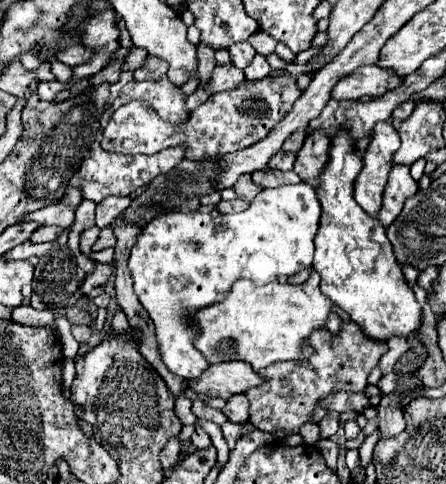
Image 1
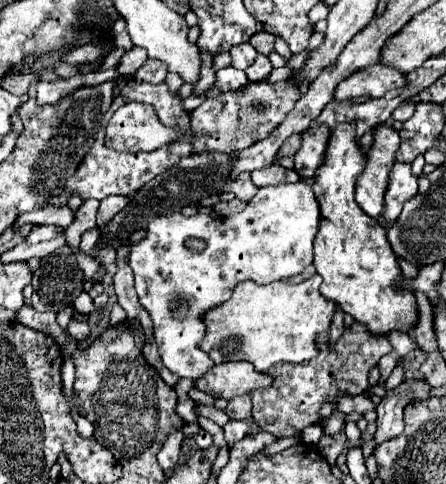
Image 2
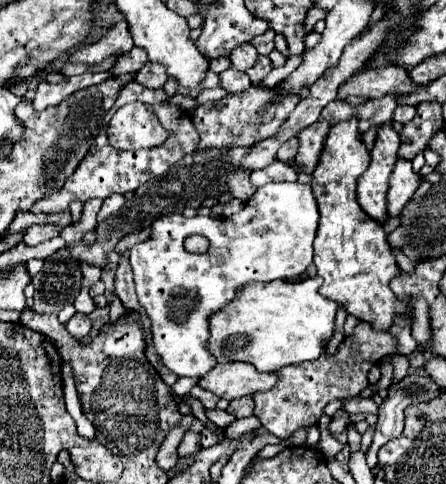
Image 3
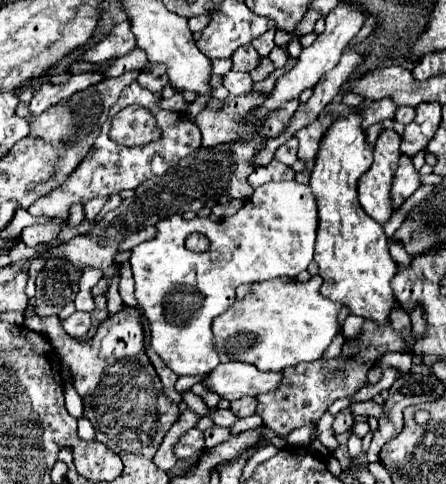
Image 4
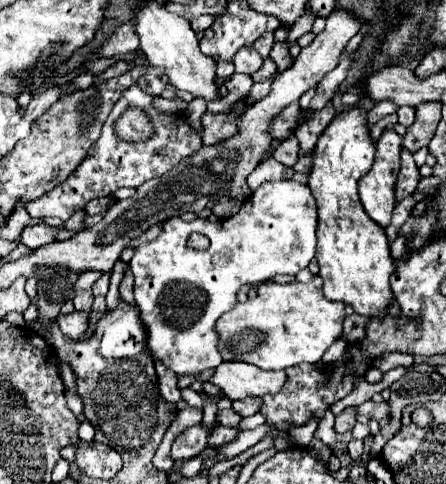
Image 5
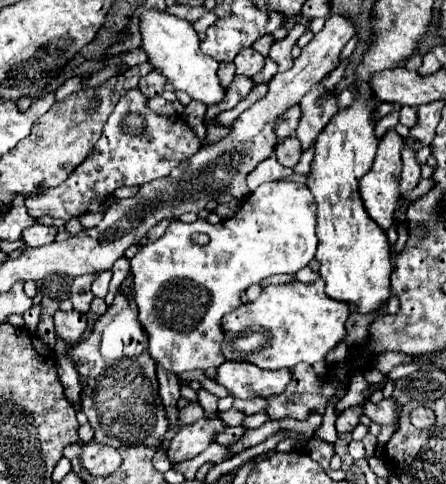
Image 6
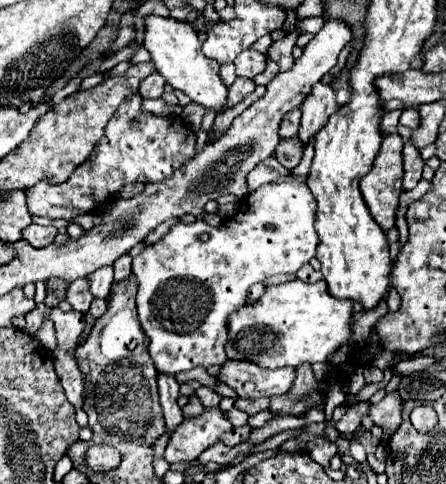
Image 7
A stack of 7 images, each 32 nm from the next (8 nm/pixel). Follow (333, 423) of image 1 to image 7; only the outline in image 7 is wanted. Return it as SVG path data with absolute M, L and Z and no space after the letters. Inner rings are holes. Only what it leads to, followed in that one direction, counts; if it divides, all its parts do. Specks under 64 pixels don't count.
M358 402L358 404L350 406L346 416L336 424L336 430L340 434L354 434L360 428L362 418L368 416L368 408L370 408L370 402Z

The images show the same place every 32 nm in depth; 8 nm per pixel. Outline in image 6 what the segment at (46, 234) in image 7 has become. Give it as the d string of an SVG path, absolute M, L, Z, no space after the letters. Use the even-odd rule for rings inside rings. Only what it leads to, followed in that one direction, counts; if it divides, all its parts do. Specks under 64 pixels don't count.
M32 224L22 232L22 238L28 246L38 248L38 246L46 246L50 242L54 242L56 236L56 228L54 226L42 226L42 224Z

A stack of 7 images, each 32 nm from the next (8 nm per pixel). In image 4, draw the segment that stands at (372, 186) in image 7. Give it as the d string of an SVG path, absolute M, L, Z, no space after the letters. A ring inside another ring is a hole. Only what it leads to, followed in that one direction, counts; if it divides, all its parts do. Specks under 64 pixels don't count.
M384 128L374 144L374 164L358 180L358 200L366 214L378 224L386 224L392 216L392 178L400 160L400 136L392 128Z

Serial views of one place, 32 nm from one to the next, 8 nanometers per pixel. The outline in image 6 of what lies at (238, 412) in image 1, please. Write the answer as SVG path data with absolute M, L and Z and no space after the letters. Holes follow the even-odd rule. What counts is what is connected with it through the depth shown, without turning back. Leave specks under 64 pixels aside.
M252 398L252 400L234 400L234 408L236 410L240 410L240 412L244 412L244 414L256 414L256 412L260 412L260 410L264 410L264 406L266 406L266 400L264 398Z

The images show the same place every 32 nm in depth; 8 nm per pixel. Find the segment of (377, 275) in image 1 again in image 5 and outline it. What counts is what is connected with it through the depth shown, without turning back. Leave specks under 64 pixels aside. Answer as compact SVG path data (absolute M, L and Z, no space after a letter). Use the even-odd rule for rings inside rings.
M360 104L334 116L322 132L316 150L308 186L318 204L318 248L316 260L324 280L324 294L330 300L344 302L362 316L386 316L392 300L390 276L396 270L390 256L390 244L384 230L366 214L358 196L358 180L374 162L376 144L370 136L368 110Z

